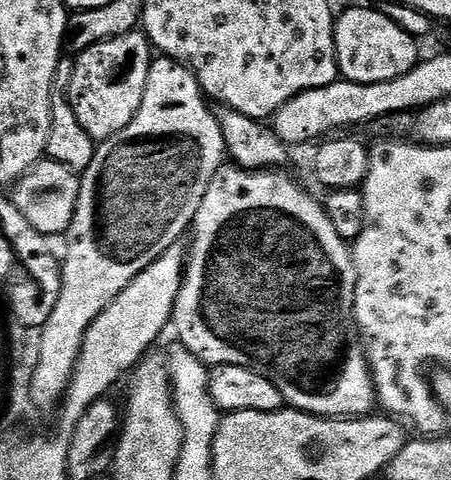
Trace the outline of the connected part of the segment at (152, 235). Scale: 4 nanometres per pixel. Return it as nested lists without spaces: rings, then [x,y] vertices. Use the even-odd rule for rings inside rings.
[[[155,58],[150,65],[148,81],[144,89],[144,101],[140,101],[140,109],[136,113],[136,117],[132,117],[132,121],[128,121],[128,125],[124,125],[124,129],[120,129],[120,133],[101,140],[95,146],[92,165],[88,165],[88,169],[81,172],[80,175],[82,180],[80,197],[76,201],[76,213],[72,217],[72,225],[68,238],[65,240],[65,242],[67,241],[66,259],[64,255],[60,263],[62,284],[60,293],[56,297],[56,309],[52,309],[52,317],[48,317],[46,324],[41,327],[43,336],[40,344],[40,357],[31,379],[31,401],[35,408],[39,407],[42,411],[52,410],[51,412],[53,412],[61,404],[62,396],[66,393],[66,386],[70,384],[76,361],[80,357],[82,342],[92,321],[96,321],[96,317],[100,317],[100,313],[104,313],[104,309],[108,309],[108,305],[112,305],[112,301],[116,301],[116,297],[120,297],[120,293],[124,293],[124,289],[128,289],[130,282],[144,269],[148,269],[148,265],[152,265],[152,261],[156,261],[156,257],[160,257],[169,247],[175,246],[179,242],[178,238],[182,234],[185,236],[191,230],[196,213],[200,209],[200,201],[204,201],[204,193],[208,193],[208,185],[212,181],[212,177],[223,167],[224,160],[227,158],[222,127],[218,124],[215,112],[210,112],[209,106],[211,107],[211,104],[208,102],[207,96],[202,94],[202,86],[198,83],[198,78],[184,64],[178,63],[175,59]]]

